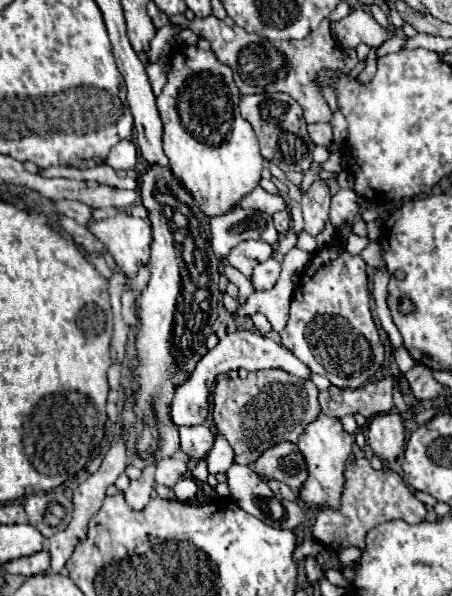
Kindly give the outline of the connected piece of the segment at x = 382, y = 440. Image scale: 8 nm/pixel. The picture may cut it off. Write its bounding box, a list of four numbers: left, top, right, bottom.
[367,411,405,465]

